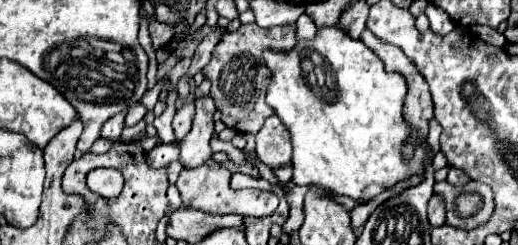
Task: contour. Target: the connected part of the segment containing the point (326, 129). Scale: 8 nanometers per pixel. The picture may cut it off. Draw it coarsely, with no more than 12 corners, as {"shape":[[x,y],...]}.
{"shape":[[337,26],[265,50],[295,184],[371,200],[423,172],[407,82]]}

